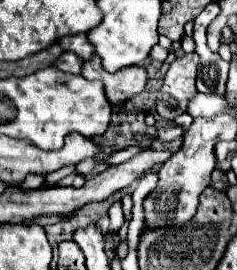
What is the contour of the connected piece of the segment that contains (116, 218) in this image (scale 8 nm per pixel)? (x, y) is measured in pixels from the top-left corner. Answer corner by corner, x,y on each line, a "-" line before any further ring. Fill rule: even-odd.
115,201
115,203
111,205
111,209
109,209
109,217
111,217
111,225
109,225
109,229
113,229
113,231
121,229
121,225
123,225
123,211
121,211
121,201

